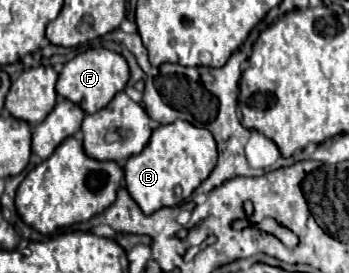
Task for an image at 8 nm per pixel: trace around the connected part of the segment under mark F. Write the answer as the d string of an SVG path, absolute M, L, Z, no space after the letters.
M96 48L96 50L86 50L64 64L56 84L56 92L62 98L78 102L78 106L82 106L86 114L94 114L104 106L108 106L108 102L118 92L124 90L124 86L128 84L128 78L130 78L130 68L122 54L116 54L106 48Z

